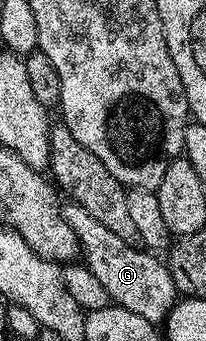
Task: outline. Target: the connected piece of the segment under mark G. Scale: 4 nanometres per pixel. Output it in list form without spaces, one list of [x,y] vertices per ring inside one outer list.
[[[68,201],[63,204],[62,210],[64,219],[80,242],[83,262],[90,273],[102,281],[102,289],[106,289],[109,300],[117,307],[130,309],[130,313],[138,313],[138,317],[146,317],[146,321],[163,324],[168,318],[168,310],[178,302],[178,292],[168,272],[167,262],[151,250],[141,249],[135,242],[118,237],[118,233],[110,233],[110,229],[94,221],[82,205]]]

